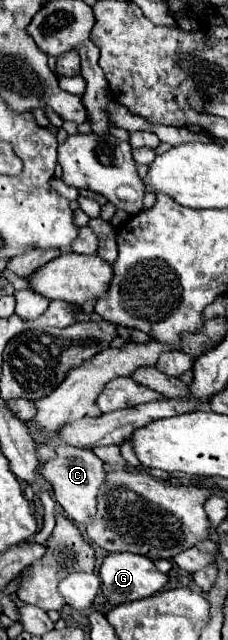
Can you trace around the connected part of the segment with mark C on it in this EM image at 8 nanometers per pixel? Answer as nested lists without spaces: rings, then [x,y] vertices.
[[[61,446],[61,450],[57,450],[57,458],[51,458],[49,462],[45,462],[45,466],[41,466],[39,474],[51,484],[55,500],[63,506],[65,514],[69,518],[73,518],[75,522],[87,524],[89,518],[95,514],[99,484],[105,480],[103,462],[93,454],[93,450]]]

